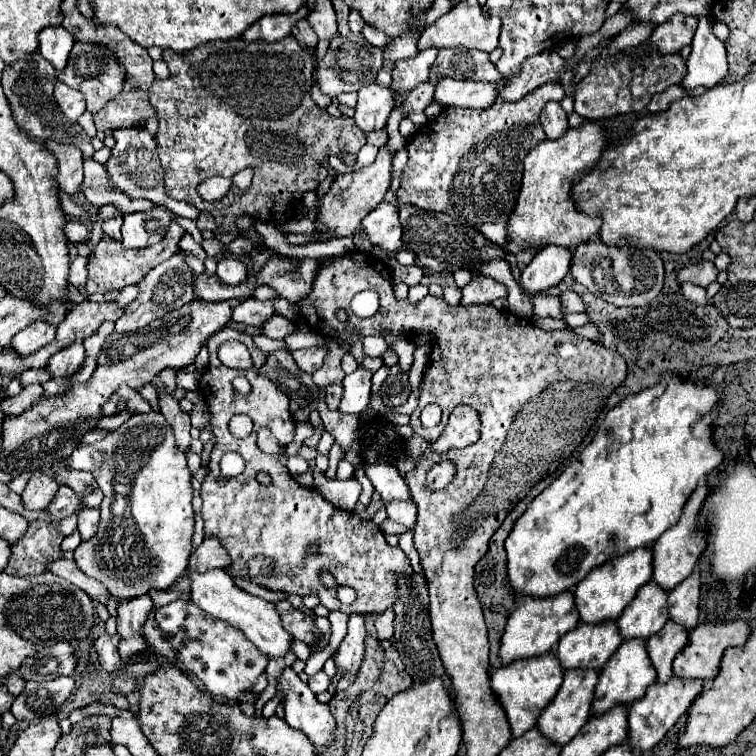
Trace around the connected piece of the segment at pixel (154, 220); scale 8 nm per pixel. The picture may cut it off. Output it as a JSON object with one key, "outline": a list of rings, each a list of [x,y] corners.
{"outline":[[[154,206],[150,212],[124,214],[122,224],[122,246],[124,248],[146,248],[164,238],[170,226],[170,214],[162,206]]]}

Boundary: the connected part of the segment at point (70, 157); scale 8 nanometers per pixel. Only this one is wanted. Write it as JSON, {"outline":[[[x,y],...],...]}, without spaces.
{"outline":[[[52,140],[46,142],[46,148],[56,156],[58,160],[58,174],[56,184],[60,190],[64,190],[68,196],[76,196],[82,182],[82,154],[76,150],[76,146],[62,146]]]}

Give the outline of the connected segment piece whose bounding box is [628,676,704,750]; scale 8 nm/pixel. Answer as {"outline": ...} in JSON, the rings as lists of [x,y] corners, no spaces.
{"outline":[[[672,676],[666,684],[654,682],[652,686],[648,686],[644,698],[640,698],[640,702],[634,702],[628,712],[628,726],[630,726],[628,742],[630,742],[630,746],[636,748],[638,740],[642,740],[642,750],[654,748],[664,738],[664,734],[676,724],[676,720],[690,708],[694,698],[702,692],[702,684],[704,684],[704,680],[686,680],[686,678]]]}

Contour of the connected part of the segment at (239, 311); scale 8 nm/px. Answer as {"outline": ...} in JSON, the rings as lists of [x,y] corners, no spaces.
{"outline":[[[248,298],[234,308],[232,320],[248,324],[248,326],[262,326],[266,322],[266,318],[272,318],[272,314],[274,314],[272,300]]]}

